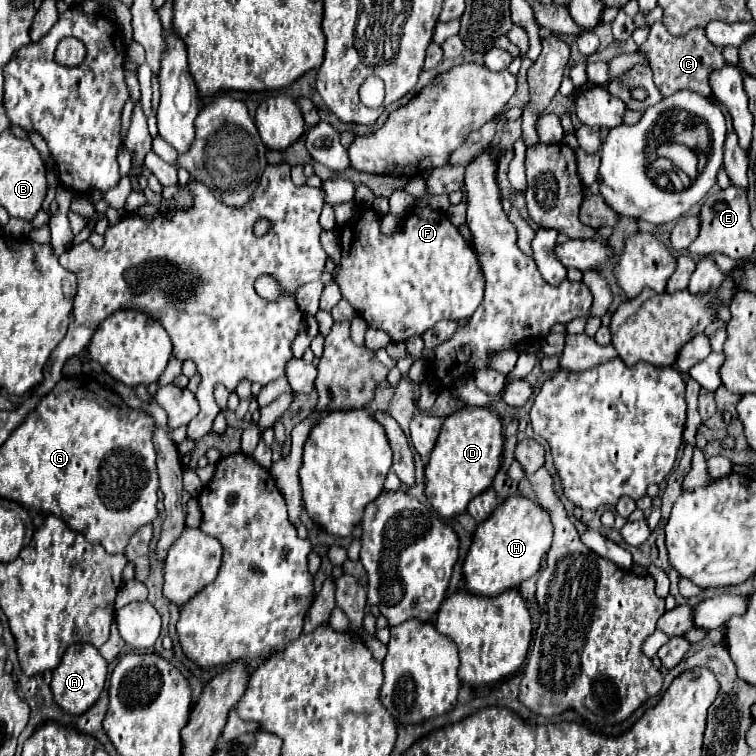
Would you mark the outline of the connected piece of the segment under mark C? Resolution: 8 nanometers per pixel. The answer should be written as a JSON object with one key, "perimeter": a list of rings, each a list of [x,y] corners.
{"perimeter":[[[655,22],[649,26],[649,36],[647,40],[637,48],[637,54],[647,56],[647,66],[653,70],[653,80],[655,86],[661,90],[665,98],[675,94],[681,88],[689,88],[693,92],[699,92],[701,96],[709,98],[711,96],[711,86],[709,86],[709,76],[717,68],[725,66],[723,58],[723,48],[709,42],[705,36],[705,30],[693,28],[693,32],[687,32],[685,36],[673,36],[667,32],[667,28],[661,22]]]}

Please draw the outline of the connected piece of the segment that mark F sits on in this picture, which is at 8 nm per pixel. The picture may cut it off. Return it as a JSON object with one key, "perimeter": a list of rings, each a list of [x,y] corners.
{"perimeter":[[[415,206],[403,216],[395,234],[381,232],[381,214],[373,208],[357,208],[353,218],[341,226],[341,260],[337,284],[341,296],[373,330],[385,330],[391,342],[405,342],[415,334],[423,334],[439,320],[469,318],[483,300],[483,276],[477,258],[469,244],[459,236],[459,230],[445,214],[433,212],[427,206]]]}

